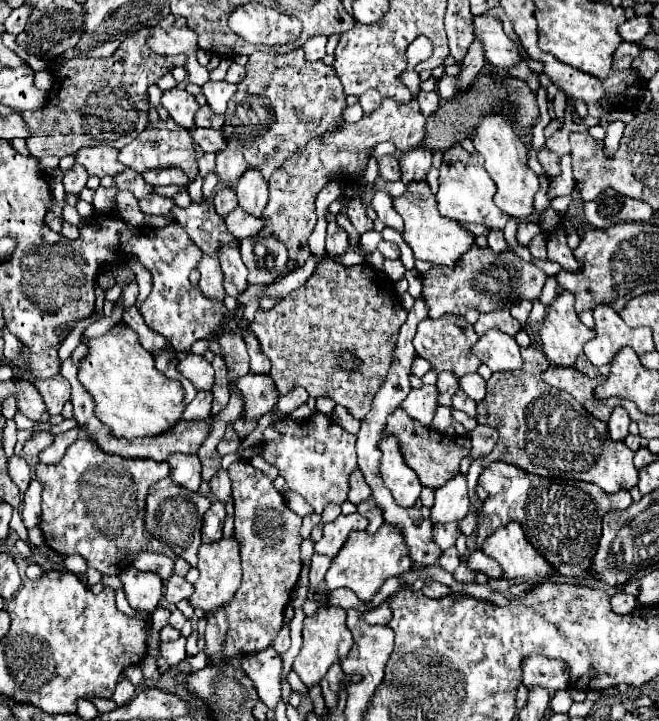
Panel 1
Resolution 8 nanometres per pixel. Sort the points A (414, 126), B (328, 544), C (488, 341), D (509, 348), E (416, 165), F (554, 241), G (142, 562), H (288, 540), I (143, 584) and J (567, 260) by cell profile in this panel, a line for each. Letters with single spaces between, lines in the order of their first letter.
A
B
C D
E
F J
G
H
I

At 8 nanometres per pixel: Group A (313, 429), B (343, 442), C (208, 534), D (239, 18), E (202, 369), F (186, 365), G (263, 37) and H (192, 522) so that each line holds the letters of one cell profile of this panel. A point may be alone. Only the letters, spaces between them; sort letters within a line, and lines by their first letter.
A B
C
D G
E F
H

